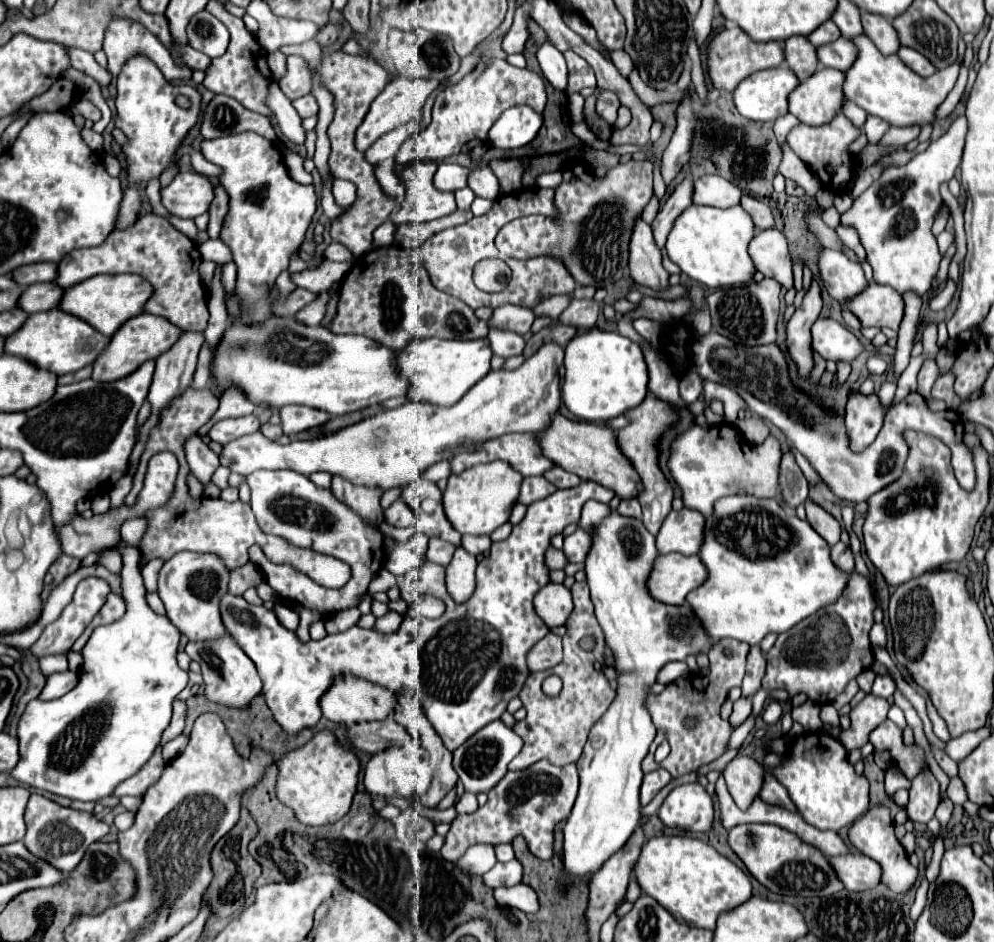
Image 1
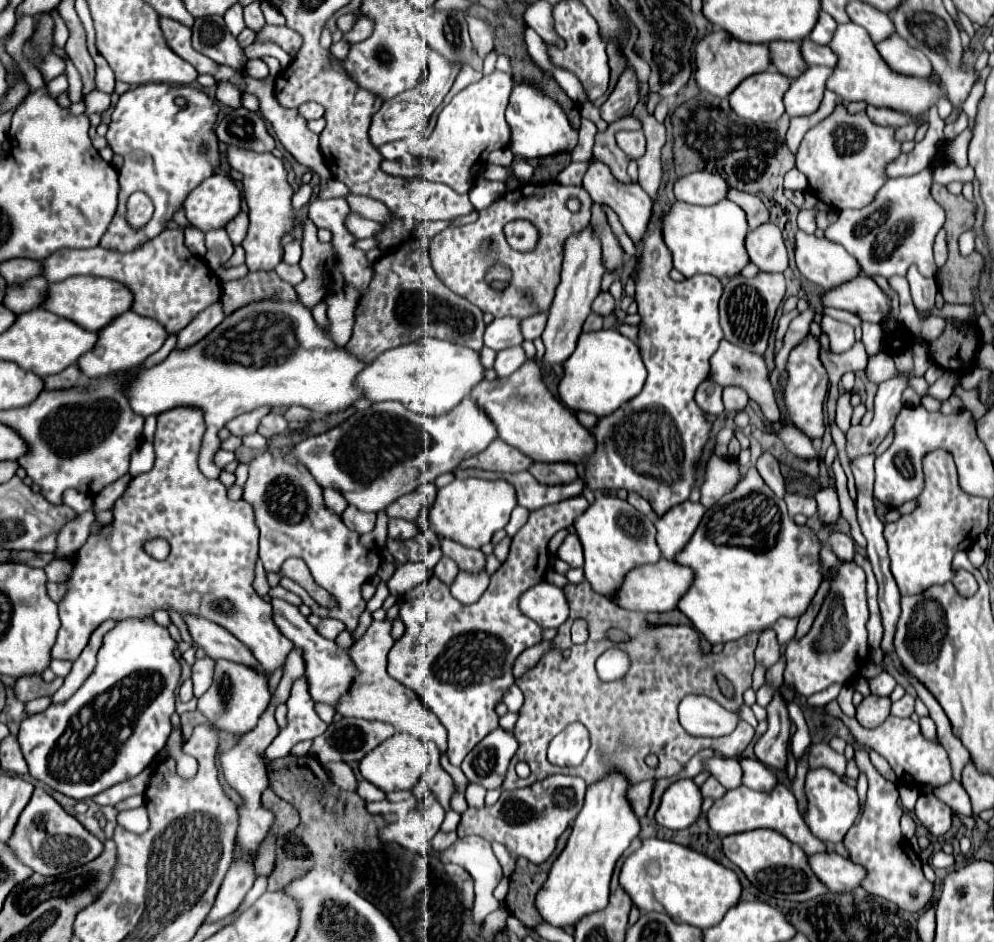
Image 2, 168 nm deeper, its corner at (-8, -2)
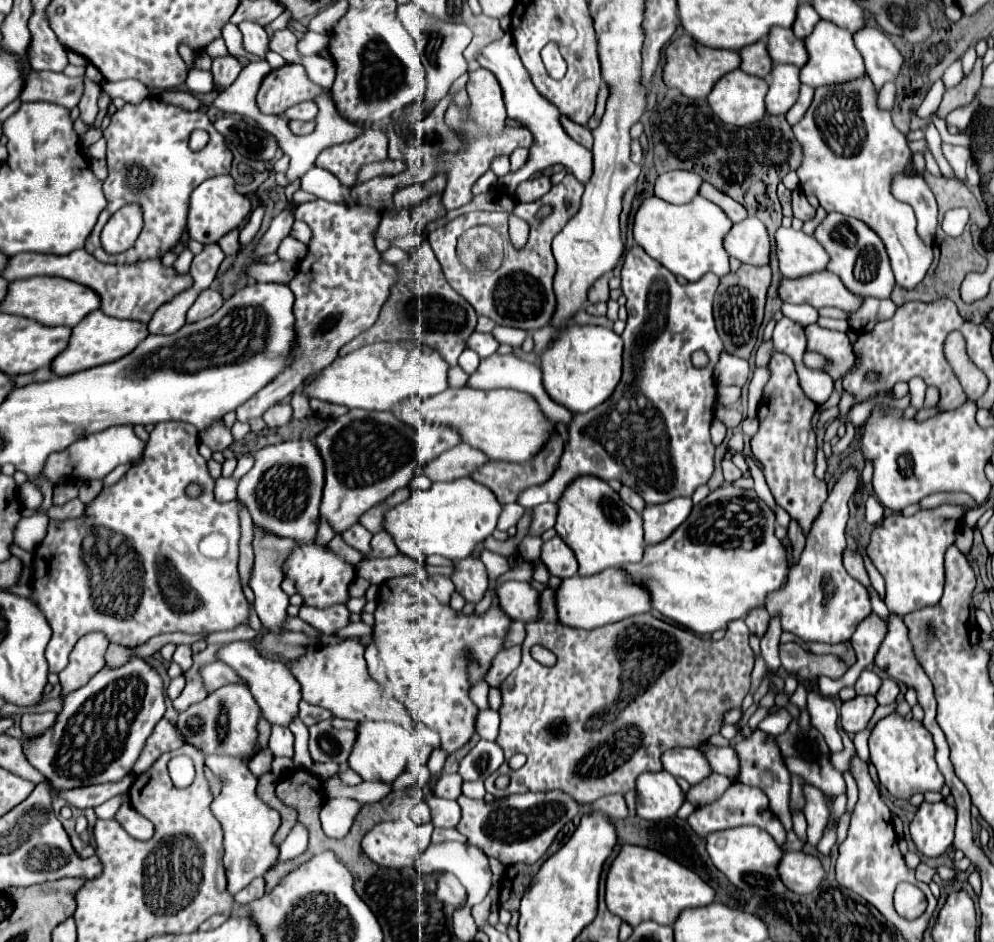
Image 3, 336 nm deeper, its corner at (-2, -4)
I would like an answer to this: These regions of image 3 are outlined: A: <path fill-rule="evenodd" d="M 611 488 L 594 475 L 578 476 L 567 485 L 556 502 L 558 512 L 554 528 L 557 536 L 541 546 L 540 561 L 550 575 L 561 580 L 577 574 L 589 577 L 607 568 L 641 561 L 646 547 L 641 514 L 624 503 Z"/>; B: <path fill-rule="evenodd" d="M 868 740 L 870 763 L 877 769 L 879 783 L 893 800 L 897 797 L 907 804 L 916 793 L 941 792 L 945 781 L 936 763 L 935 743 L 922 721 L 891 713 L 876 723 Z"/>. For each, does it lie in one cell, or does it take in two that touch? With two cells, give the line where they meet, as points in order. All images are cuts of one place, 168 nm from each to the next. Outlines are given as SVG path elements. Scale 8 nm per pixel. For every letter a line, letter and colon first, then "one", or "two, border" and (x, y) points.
A: two, border (557, 536), (572, 551), (576, 558), (578, 573)
B: one

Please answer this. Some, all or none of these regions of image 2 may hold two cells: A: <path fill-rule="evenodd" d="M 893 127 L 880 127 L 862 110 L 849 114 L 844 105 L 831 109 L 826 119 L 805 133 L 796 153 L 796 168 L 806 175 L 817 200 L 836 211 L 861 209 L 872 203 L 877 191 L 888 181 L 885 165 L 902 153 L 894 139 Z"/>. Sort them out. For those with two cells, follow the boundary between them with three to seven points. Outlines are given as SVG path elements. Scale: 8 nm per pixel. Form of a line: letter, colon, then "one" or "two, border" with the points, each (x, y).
A: one

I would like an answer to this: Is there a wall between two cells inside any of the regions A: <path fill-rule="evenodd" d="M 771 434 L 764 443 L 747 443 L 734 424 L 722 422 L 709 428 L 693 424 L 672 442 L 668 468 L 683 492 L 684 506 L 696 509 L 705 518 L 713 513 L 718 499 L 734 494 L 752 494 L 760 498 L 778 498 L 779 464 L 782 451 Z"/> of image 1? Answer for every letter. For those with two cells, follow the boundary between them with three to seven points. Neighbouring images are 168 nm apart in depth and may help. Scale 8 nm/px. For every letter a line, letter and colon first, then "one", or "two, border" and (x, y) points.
A: one

